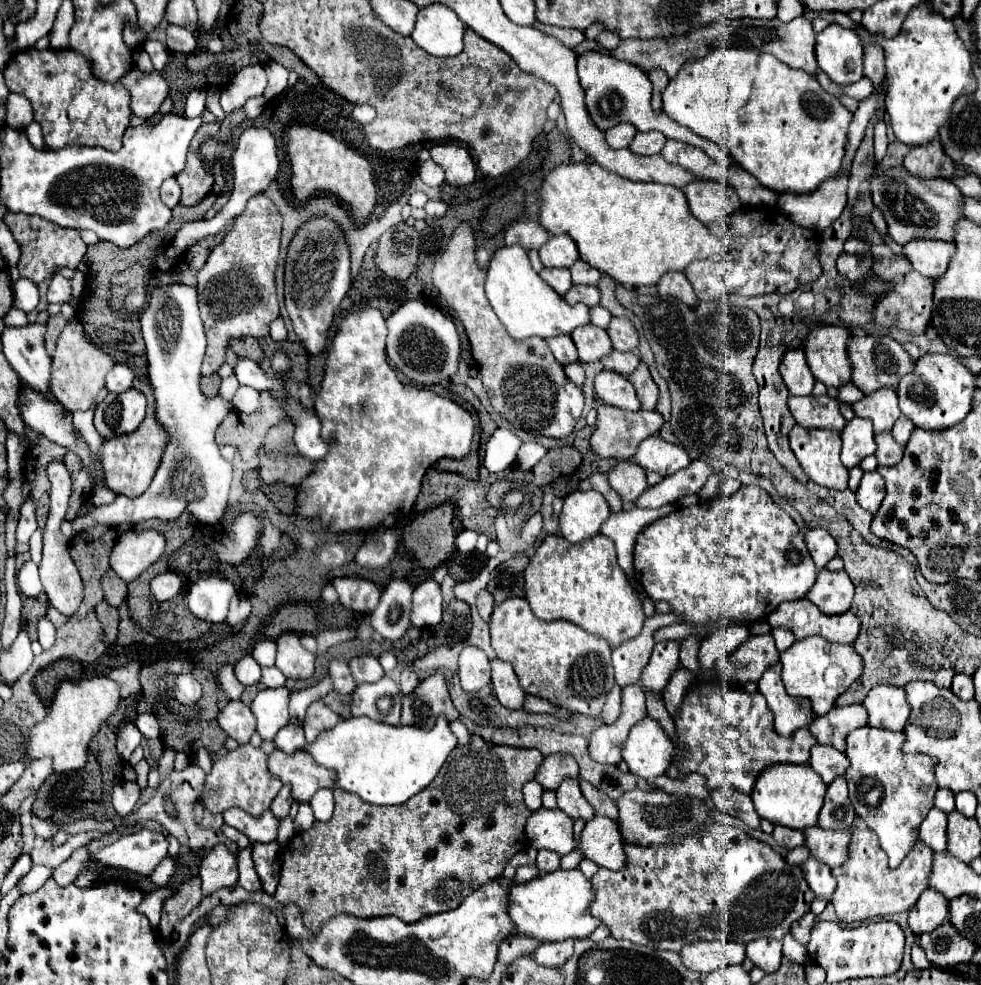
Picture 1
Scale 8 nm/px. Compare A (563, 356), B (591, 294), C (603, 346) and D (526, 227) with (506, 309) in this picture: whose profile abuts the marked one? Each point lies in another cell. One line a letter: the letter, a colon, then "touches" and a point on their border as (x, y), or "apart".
A: touches (557, 335)
B: touches (575, 303)
C: touches (579, 327)
D: touches (514, 245)

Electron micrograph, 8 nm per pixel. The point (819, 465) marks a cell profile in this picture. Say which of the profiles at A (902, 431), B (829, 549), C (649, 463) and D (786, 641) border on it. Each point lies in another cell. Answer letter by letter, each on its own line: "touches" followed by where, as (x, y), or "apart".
A: apart
B: apart
C: apart
D: apart

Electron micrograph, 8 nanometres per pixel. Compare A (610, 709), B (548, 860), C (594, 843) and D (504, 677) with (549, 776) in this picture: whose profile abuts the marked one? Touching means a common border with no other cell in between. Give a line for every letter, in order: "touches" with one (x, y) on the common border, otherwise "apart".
A: apart
B: apart
C: apart
D: apart

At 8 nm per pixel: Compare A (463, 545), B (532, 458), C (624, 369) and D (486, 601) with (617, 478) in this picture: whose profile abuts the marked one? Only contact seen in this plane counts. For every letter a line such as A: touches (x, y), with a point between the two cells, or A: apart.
A: apart
B: apart
C: apart
D: apart

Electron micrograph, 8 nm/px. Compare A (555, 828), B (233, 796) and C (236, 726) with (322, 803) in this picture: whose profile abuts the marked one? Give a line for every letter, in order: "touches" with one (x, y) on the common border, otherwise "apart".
A: apart
B: apart
C: apart

